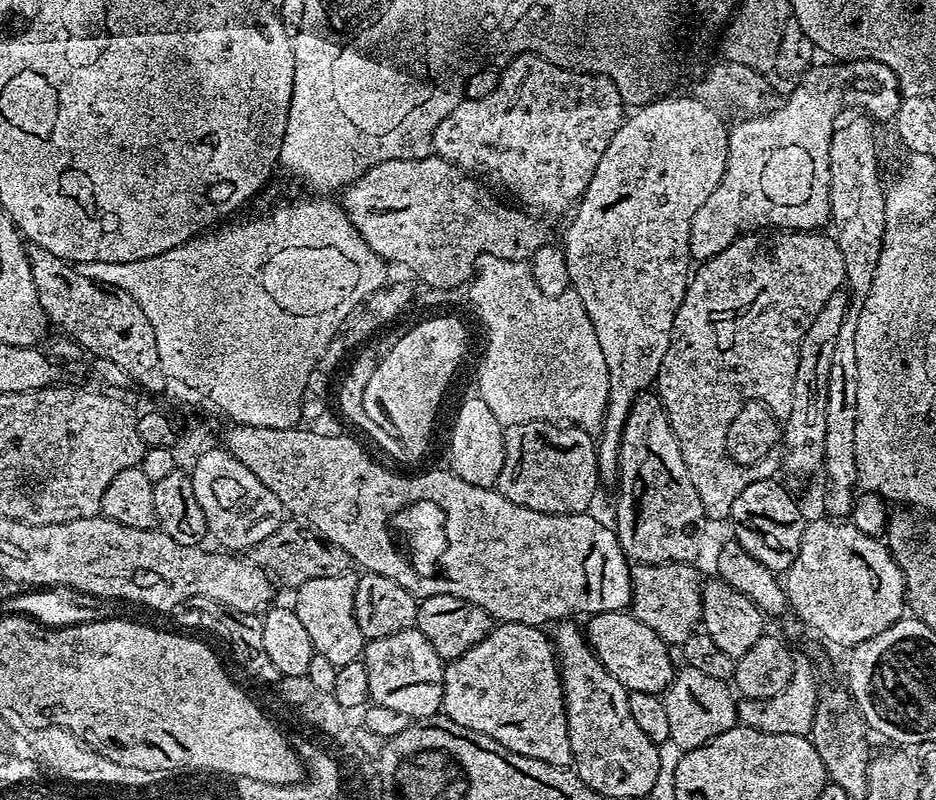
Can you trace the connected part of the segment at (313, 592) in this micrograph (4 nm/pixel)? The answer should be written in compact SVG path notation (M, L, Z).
M349 570L334 574L334 578L310 578L310 582L295 589L294 607L298 618L310 634L310 642L317 656L334 662L336 668L346 666L364 655L366 643L362 630L358 630L358 618L354 618L354 590L358 579L357 573Z

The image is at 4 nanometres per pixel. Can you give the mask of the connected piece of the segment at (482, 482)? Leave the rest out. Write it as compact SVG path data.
M478 394L468 396L460 404L456 417L452 420L452 441L448 444L448 460L450 470L462 482L470 482L474 486L490 488L498 482L498 474L502 474L504 461L504 428L494 418L490 406Z

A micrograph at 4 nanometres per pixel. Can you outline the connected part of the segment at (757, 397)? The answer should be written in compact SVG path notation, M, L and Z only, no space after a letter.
M761 230L739 236L722 254L697 263L691 273L654 391L678 438L686 474L694 482L694 490L698 490L709 521L727 521L738 494L750 482L769 479L778 468L777 461L772 461L772 451L777 451L783 441L786 418L790 418L802 338L806 338L806 330L810 330L822 306L846 284L842 250L835 238L824 234L820 230Z

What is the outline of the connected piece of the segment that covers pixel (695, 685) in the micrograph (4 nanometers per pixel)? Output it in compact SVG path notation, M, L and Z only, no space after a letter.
M687 666L677 667L676 675L672 677L668 689L663 692L662 699L667 721L670 722L669 741L676 743L680 750L702 746L718 734L737 727L738 700L733 689L725 681L712 678L701 670Z

